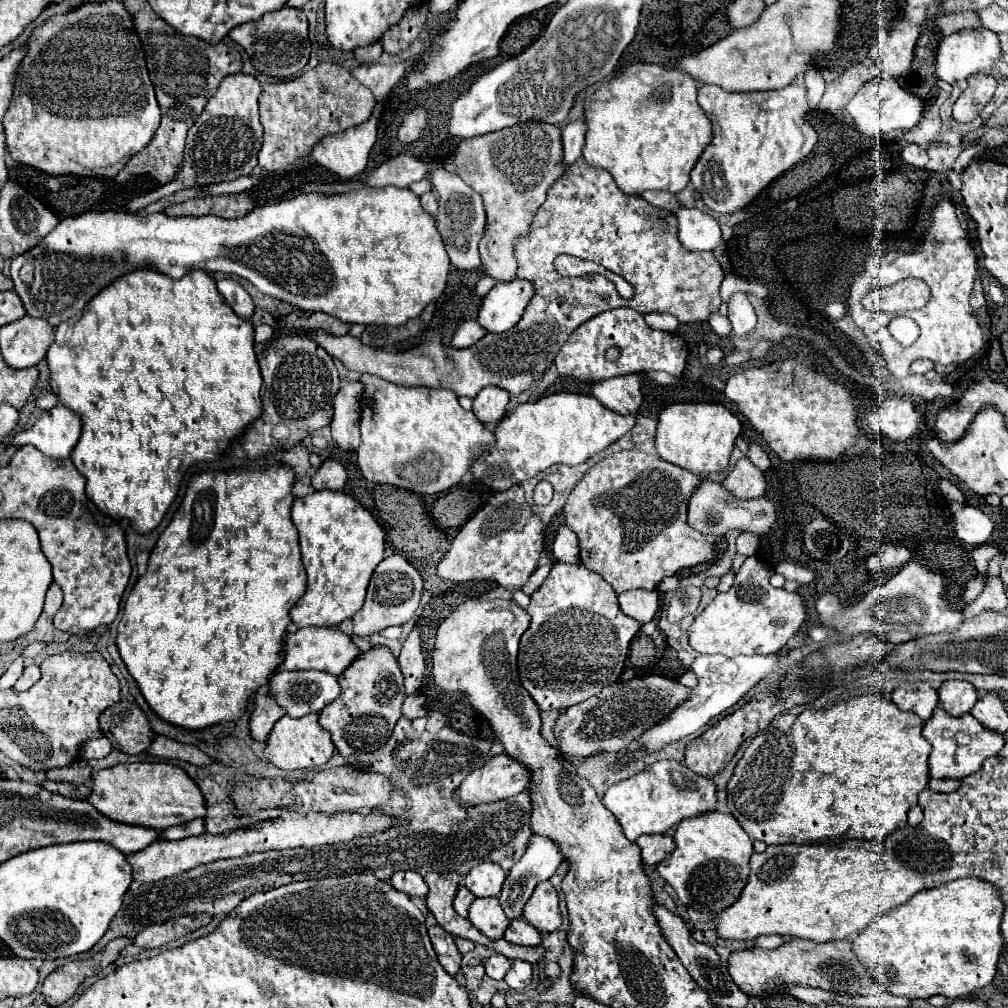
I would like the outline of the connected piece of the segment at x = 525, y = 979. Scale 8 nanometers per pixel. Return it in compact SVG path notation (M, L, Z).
M513 960L513 966L507 972L505 982L513 992L523 992L531 984L531 978L533 978L531 964L523 962L523 960Z

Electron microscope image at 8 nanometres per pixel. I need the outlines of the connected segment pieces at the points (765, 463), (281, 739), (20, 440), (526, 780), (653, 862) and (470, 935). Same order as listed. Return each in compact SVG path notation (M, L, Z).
M751 444L749 446L749 460L759 468L759 470L769 470L769 466L771 466L771 460L769 460L769 456L767 456L767 452L759 446L759 444Z
M307 714L299 720L293 720L289 716L279 718L275 722L275 726L267 738L267 746L263 750L265 758L281 770L297 770L297 768L327 764L327 760L333 756L333 752L335 752L335 746L331 742L331 734L319 726L317 714Z
M55 406L45 412L33 428L19 432L12 439L14 446L33 444L49 458L69 458L81 434L81 420L67 408Z
M497 754L483 768L473 770L455 796L463 804L483 804L515 796L531 784L531 770L523 762L515 762L509 754Z
M643 834L635 842L641 848L643 864L647 866L657 866L659 862L663 862L663 858L667 858L673 852L673 838L669 834Z
M429 872L425 876L425 882L429 886L429 894L425 898L427 908L445 932L473 942L483 942L485 940L483 934L479 934L479 930L475 930L467 918L461 918L459 914L455 914L453 898L455 898L455 890L459 888L459 880L461 880L461 874Z

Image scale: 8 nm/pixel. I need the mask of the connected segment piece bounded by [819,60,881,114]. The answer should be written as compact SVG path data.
M869 60L869 64L855 64L855 66L847 68L837 82L827 84L827 90L819 102L819 110L827 110L831 114L839 112L855 96L861 82L873 80L879 74L881 74L881 70L873 60Z

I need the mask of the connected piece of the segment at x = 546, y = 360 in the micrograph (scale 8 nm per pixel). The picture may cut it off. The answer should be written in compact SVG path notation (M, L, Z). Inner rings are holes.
M583 158L551 184L547 200L533 216L529 234L515 244L515 258L519 264L515 278L529 280L535 286L535 294L513 330L507 334L485 334L471 348L455 350L443 346L437 332L429 332L427 340L417 348L397 354L365 346L359 338L349 334L331 336L319 330L309 334L309 338L329 352L329 356L341 360L349 370L369 372L393 384L447 388L467 398L475 398L485 386L499 386L511 396L519 396L549 370L555 352L567 342L569 334L603 310L627 306L641 314L669 312L677 316L679 322L707 322L721 306L719 284L723 270L713 254L685 252L677 240L677 220L673 212L655 208L653 214L649 202L641 196L623 194L607 170L593 168ZM559 254L583 256L623 276L635 288L635 296L623 300L615 286L603 276L559 276L553 270L553 260Z

